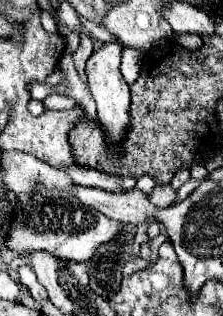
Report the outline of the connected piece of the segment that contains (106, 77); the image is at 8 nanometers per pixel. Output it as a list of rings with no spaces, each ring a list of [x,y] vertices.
[[[105,43],[101,49],[93,51],[93,55],[87,61],[87,77],[89,77],[89,89],[91,95],[97,103],[97,113],[99,113],[99,125],[105,133],[105,137],[109,139],[109,147],[117,153],[119,151],[119,143],[123,141],[127,127],[131,123],[129,119],[129,105],[131,105],[131,93],[129,93],[129,85],[123,79],[121,71],[119,71],[119,63],[121,63],[121,45],[119,43]]]

